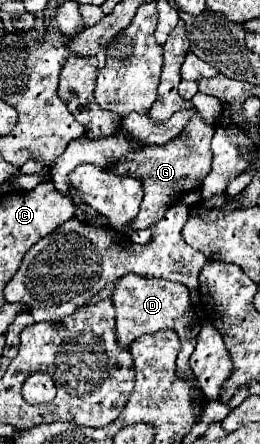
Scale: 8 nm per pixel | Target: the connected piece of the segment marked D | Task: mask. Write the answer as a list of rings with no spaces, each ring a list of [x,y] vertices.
[[[126,274],[124,278],[120,278],[112,294],[112,302],[116,306],[116,336],[120,346],[130,346],[130,342],[142,334],[152,334],[160,330],[176,330],[178,338],[182,340],[182,350],[176,360],[176,374],[180,378],[194,378],[188,366],[188,358],[194,352],[200,326],[198,326],[198,318],[196,318],[188,292],[190,290],[186,286],[180,286],[178,282],[162,280],[162,278],[146,278],[136,274]]]

